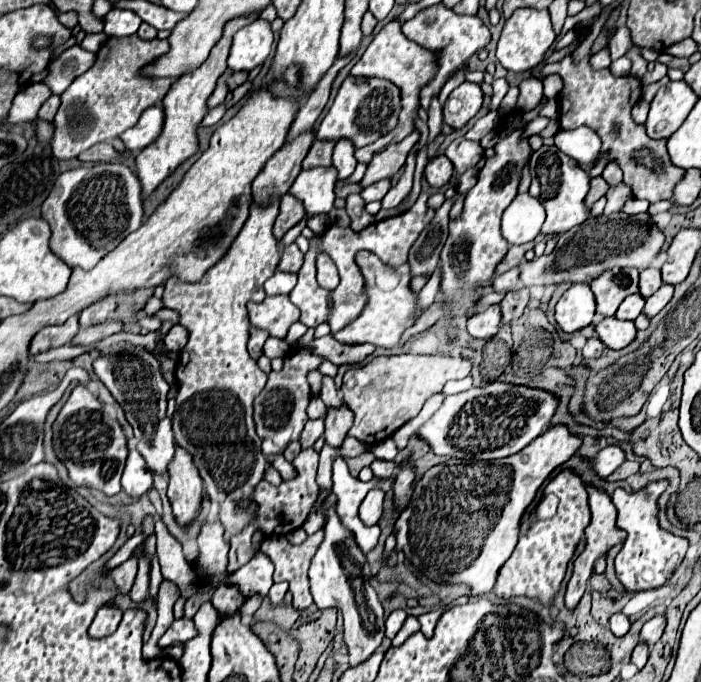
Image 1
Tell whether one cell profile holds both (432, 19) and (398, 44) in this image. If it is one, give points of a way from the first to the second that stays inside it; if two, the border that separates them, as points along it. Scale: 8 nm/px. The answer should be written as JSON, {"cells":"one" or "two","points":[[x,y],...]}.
{"cells":"two","points":[[402,26],[402,33],[410,41],[414,41],[414,43],[426,49]]}

